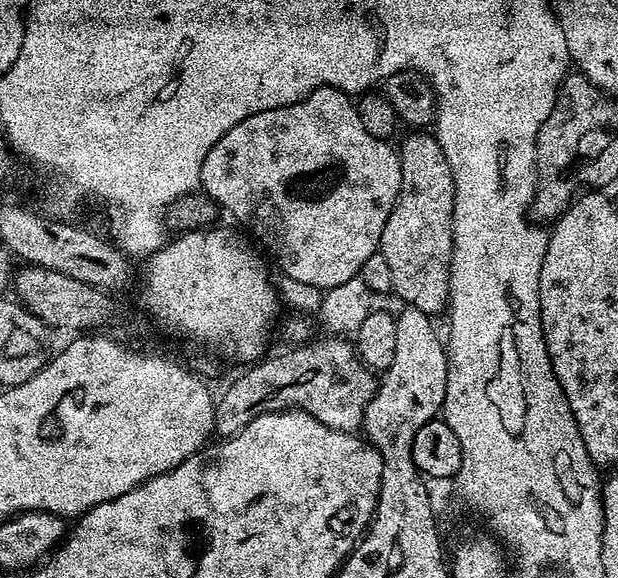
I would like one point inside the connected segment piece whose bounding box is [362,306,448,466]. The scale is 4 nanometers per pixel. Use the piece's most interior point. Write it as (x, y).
(412, 393)

